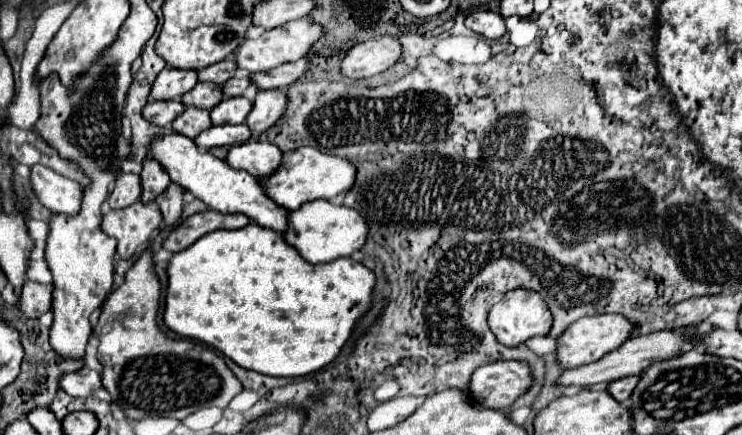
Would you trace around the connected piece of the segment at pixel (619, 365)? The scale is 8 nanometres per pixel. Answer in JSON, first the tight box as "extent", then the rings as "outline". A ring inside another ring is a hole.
{"extent":[559,324,703,386],"outline":[[[691,324],[691,326],[683,326],[683,328],[665,328],[665,330],[657,330],[657,332],[645,334],[645,336],[633,336],[625,344],[621,344],[621,348],[609,352],[607,356],[603,356],[597,362],[565,370],[563,376],[559,378],[559,384],[565,384],[565,386],[575,386],[575,384],[593,386],[593,384],[599,384],[599,382],[613,382],[617,378],[625,378],[625,376],[633,376],[633,374],[643,374],[653,362],[677,358],[685,350],[695,348],[699,344],[701,336],[703,336],[701,324]]]}

